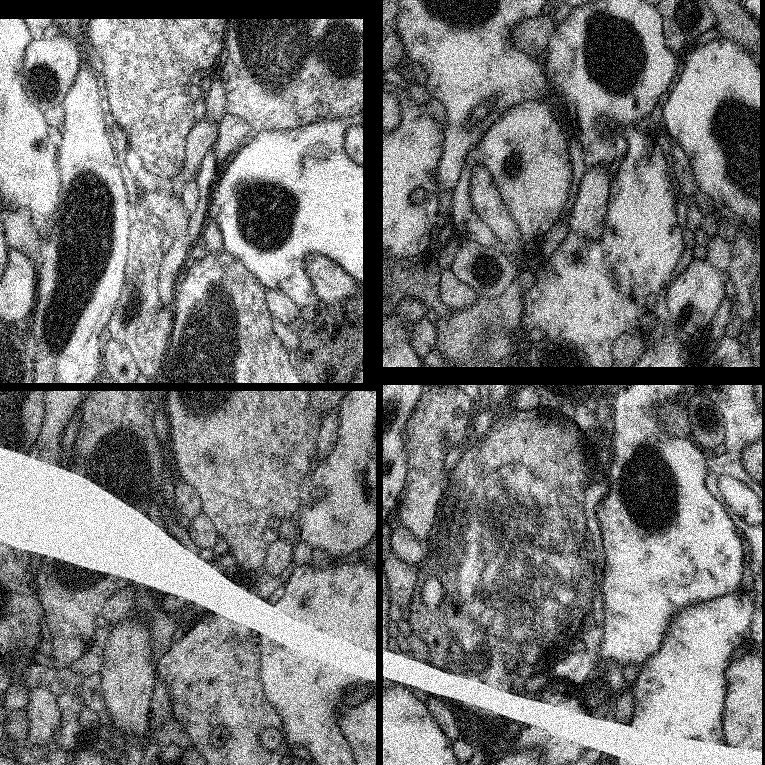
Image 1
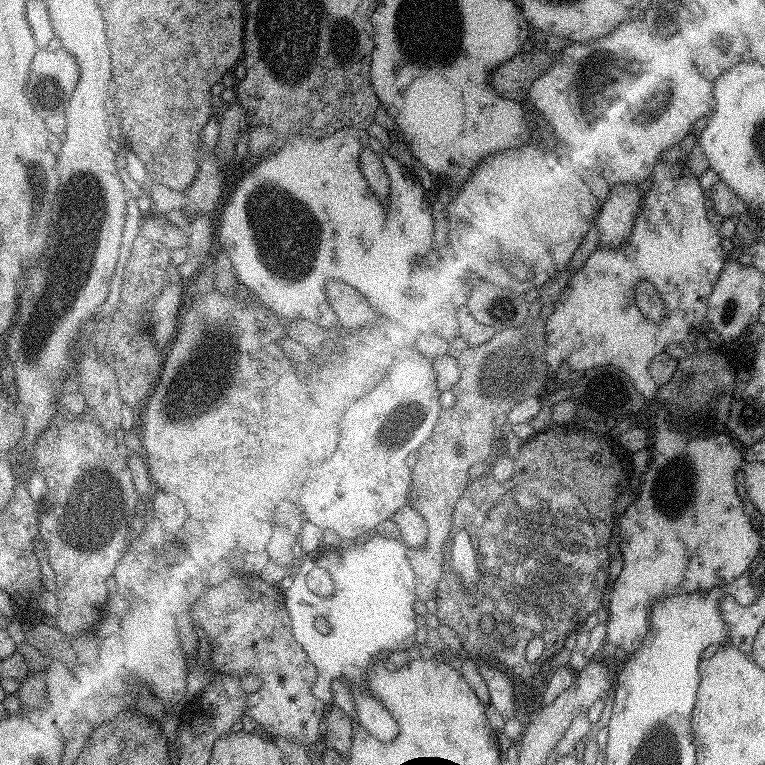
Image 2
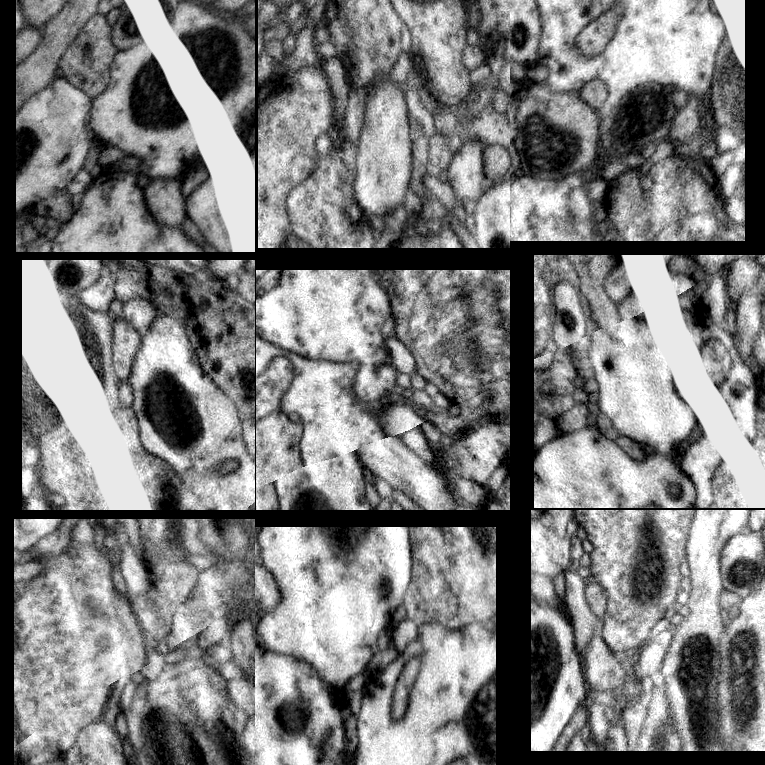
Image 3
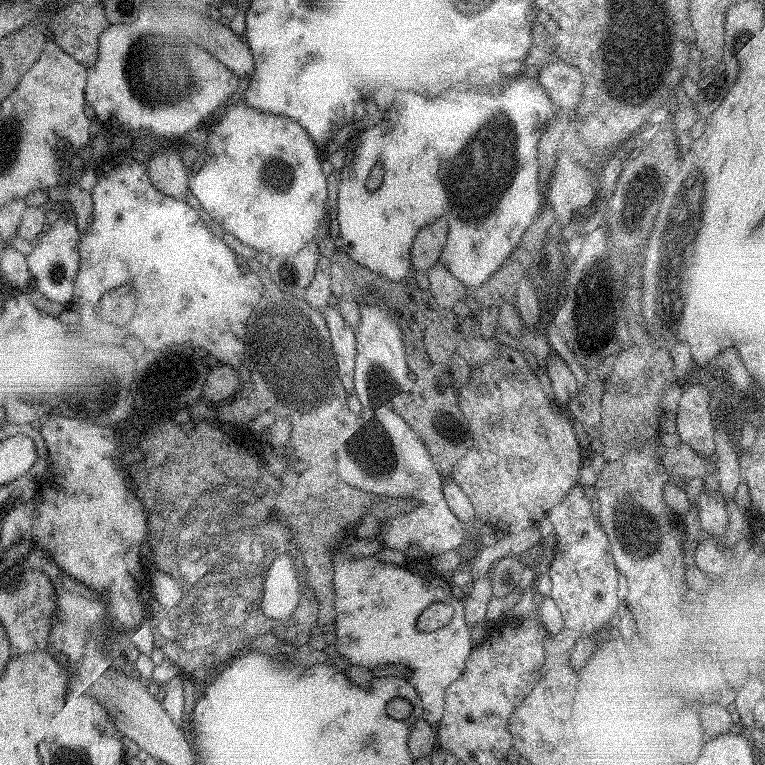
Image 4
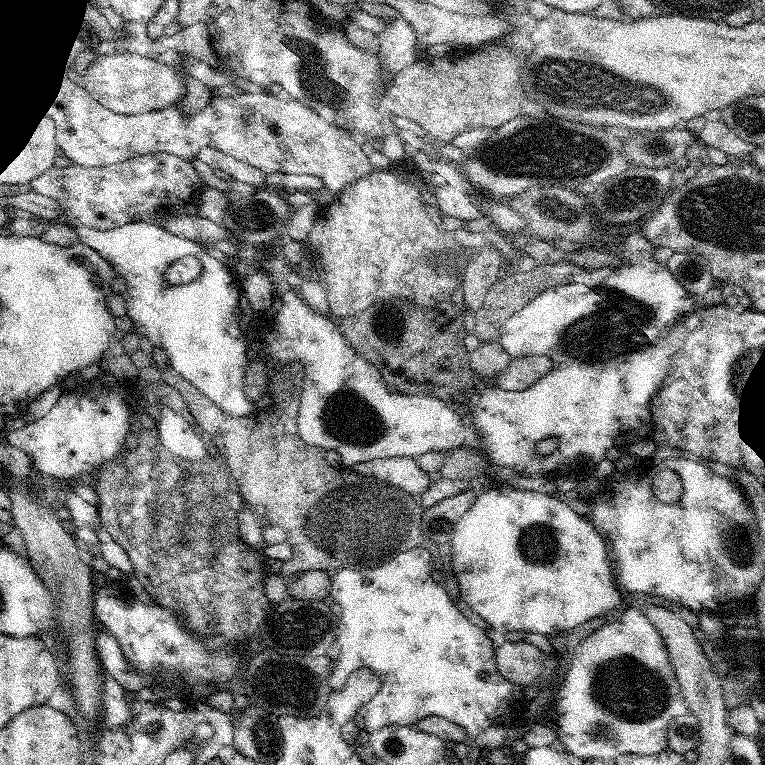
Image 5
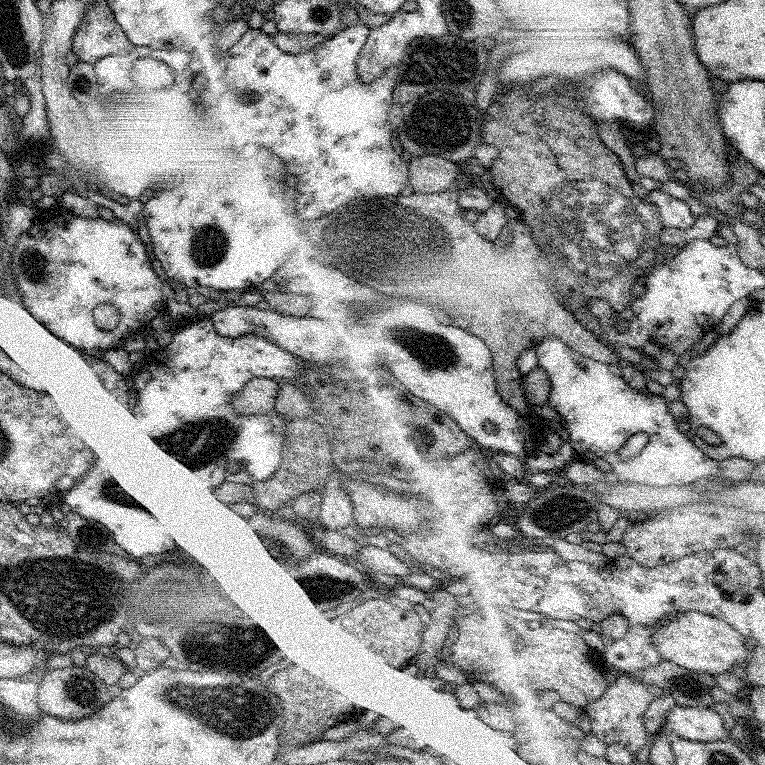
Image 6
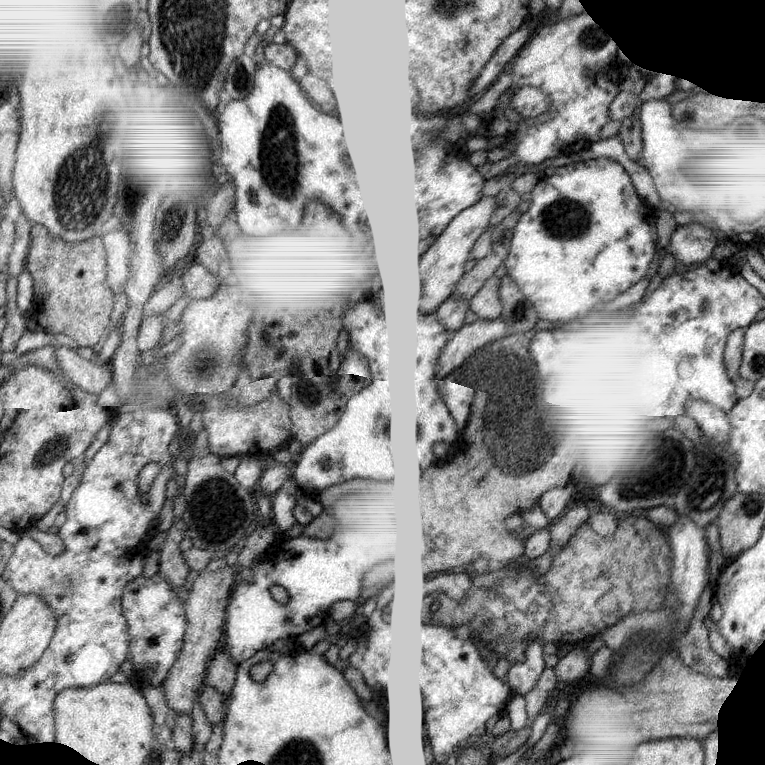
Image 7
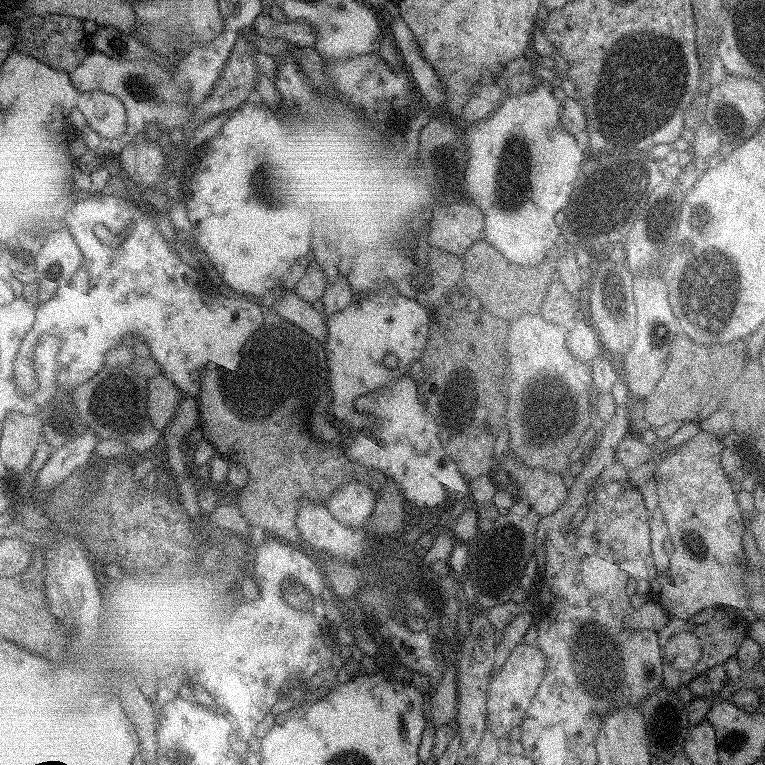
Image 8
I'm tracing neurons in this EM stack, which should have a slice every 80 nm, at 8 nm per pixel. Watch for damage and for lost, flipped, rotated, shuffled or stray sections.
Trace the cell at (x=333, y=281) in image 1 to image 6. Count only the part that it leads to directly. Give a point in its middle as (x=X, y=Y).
(x=256, y=400)

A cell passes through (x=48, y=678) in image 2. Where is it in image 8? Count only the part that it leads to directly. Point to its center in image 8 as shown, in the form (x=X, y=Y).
(x=700, y=745)

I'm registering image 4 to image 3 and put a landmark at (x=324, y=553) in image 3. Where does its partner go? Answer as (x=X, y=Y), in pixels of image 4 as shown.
(x=306, y=32)

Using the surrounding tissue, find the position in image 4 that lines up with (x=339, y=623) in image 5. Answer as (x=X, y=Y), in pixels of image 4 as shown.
(x=176, y=345)

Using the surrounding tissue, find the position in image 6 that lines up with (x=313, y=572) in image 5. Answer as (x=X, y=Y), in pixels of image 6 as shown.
(x=431, y=191)

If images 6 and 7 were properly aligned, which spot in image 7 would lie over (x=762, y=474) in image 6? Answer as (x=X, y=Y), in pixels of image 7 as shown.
(x=209, y=707)

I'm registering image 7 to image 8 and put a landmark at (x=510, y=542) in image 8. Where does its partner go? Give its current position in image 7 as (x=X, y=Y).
(x=212, y=494)

